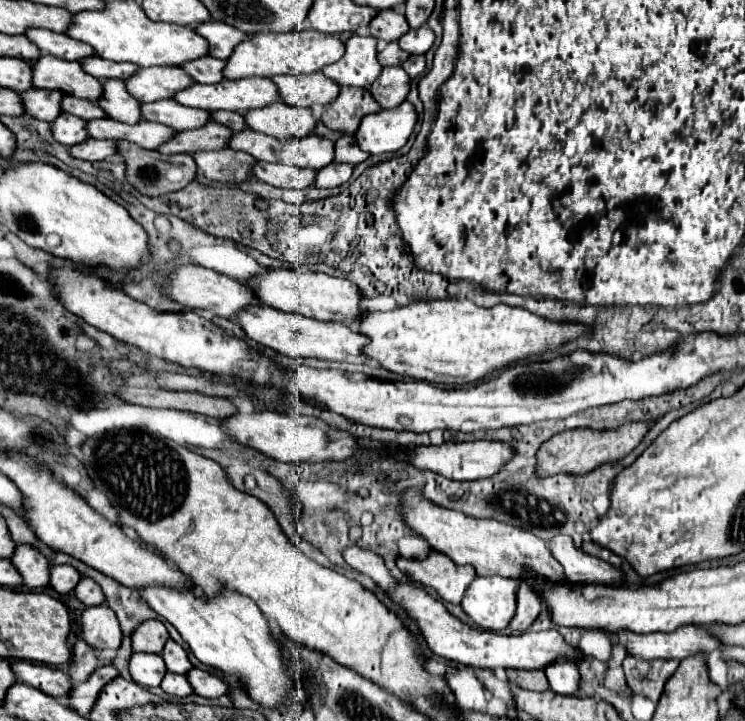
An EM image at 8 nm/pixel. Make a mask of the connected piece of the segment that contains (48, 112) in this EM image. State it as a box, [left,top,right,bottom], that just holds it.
[22,89,62,123]

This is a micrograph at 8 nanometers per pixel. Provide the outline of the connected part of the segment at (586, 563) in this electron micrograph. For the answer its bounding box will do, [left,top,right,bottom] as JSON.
[548,535,622,585]

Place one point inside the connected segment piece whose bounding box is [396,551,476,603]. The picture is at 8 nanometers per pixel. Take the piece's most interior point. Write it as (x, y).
(449, 580)

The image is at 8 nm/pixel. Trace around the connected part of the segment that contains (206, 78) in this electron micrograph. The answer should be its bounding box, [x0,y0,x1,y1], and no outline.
[182,55,226,83]

